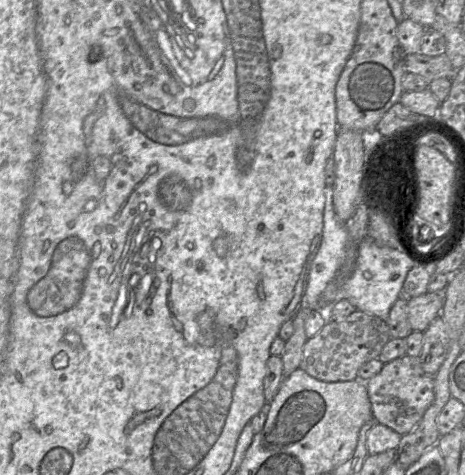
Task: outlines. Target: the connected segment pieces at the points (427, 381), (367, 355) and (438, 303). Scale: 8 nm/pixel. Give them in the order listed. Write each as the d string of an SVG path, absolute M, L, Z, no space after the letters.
M404 355L384 363L377 375L365 381L375 422L400 435L411 432L434 400L434 376L423 370L419 357Z
M355 310L341 322L329 319L315 336L307 339L303 347L300 368L322 381L355 380L358 379L358 370L361 366L378 358L390 338L390 329L384 320L378 316Z
M426 292L407 298L407 317L413 331L424 332L429 324L441 313L444 305L443 292Z

